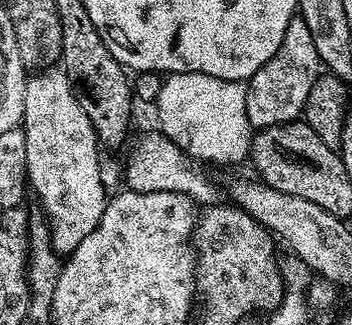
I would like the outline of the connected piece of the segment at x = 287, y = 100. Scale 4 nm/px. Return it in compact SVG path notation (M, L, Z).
M299 16L292 18L286 28L282 43L274 52L274 57L263 64L247 81L246 112L247 120L253 129L269 128L288 124L303 115L306 98L313 89L314 82L321 75L322 65L315 49L314 38Z

